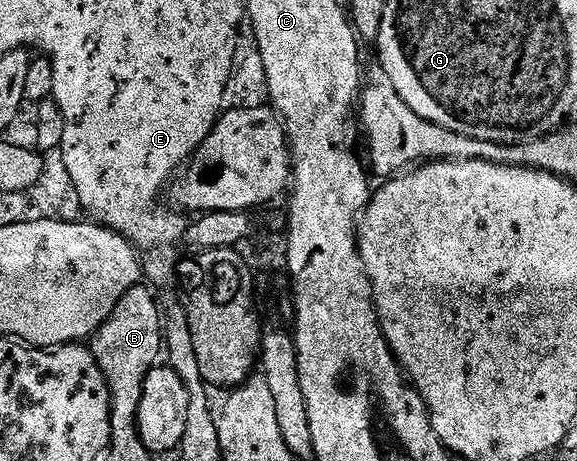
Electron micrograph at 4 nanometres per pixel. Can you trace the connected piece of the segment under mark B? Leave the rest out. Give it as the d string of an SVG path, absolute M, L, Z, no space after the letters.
M128 293L124 295L119 306L115 308L113 314L103 326L95 332L91 348L94 353L95 360L101 373L105 377L107 387L111 391L111 435L119 435L119 443L131 443L131 439L139 436L139 406L141 405L141 397L143 396L143 385L147 382L152 374L155 362L159 359L159 353L164 350L164 324L155 316L155 307L151 303L146 303L139 296L139 293Z

